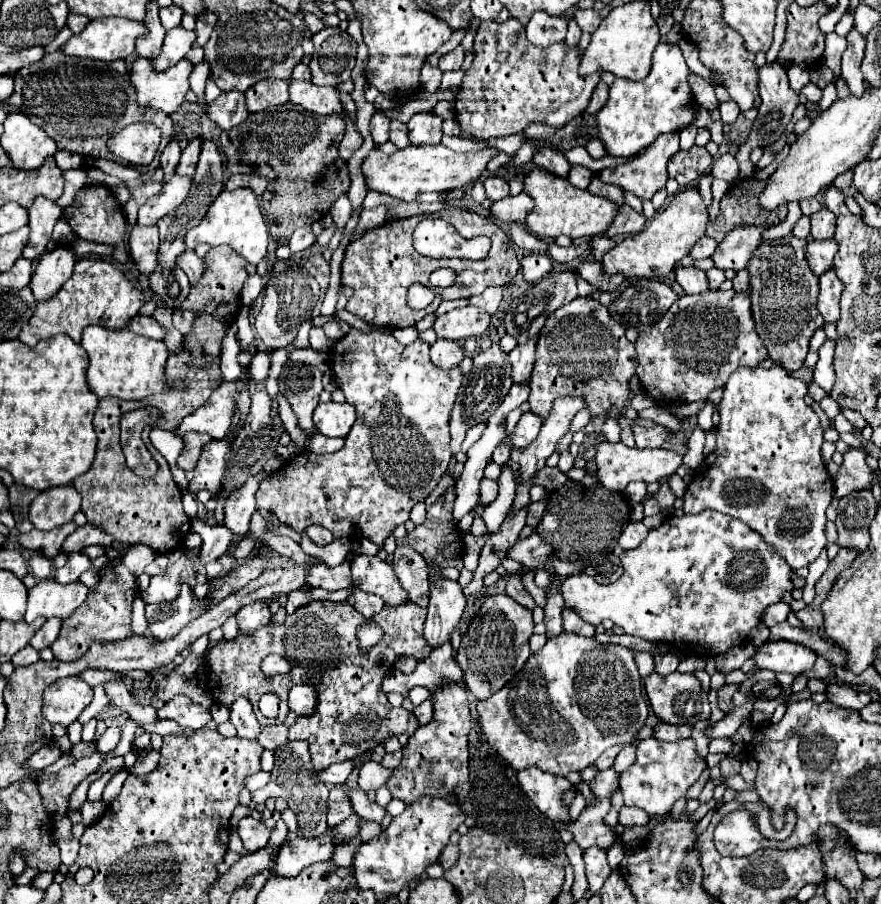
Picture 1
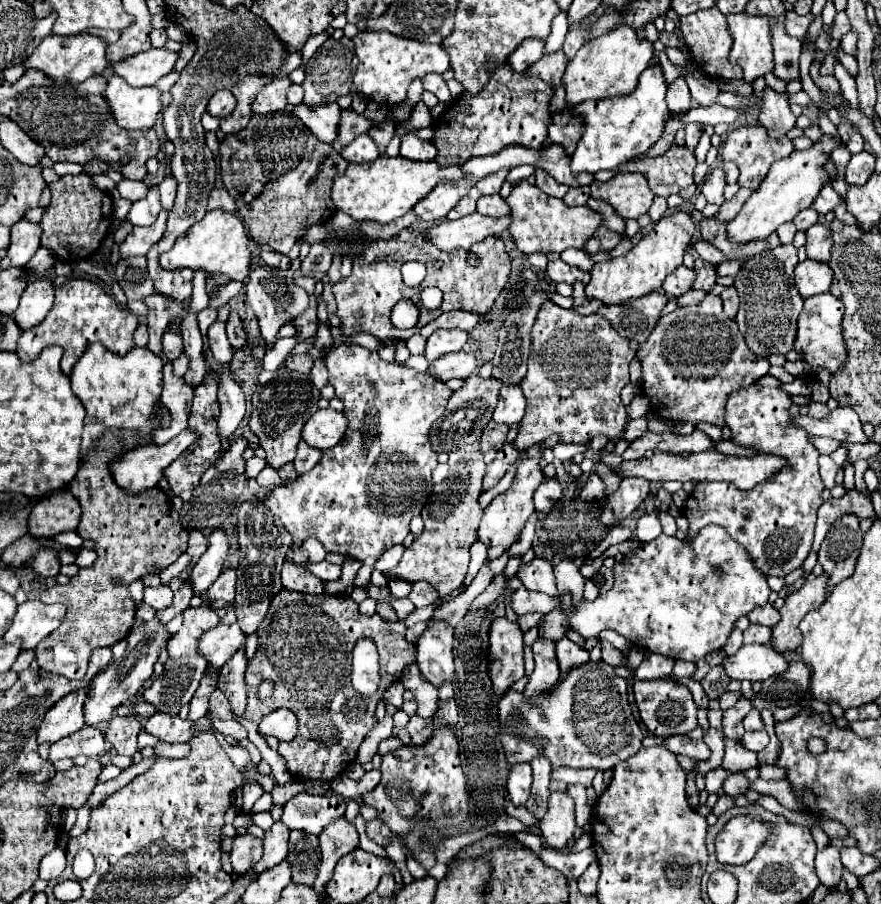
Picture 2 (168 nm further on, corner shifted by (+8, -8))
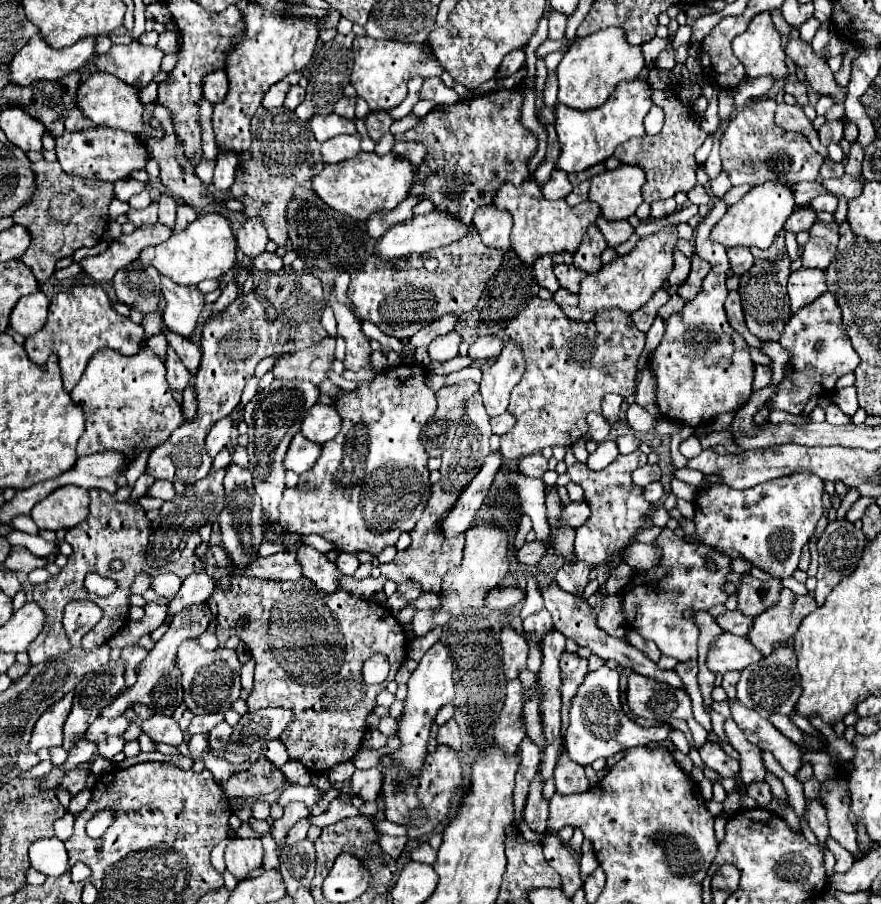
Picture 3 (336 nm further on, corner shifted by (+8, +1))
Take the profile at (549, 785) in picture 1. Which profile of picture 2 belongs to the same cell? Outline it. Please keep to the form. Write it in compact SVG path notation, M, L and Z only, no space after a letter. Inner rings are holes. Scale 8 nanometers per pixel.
M519 763L519 765L511 767L507 791L515 805L527 803L527 799L531 795L531 767L529 767L529 763Z

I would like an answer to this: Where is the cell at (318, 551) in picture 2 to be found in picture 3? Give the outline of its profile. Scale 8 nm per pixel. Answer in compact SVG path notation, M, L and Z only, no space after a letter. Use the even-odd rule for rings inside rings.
M303 544L297 550L297 560L301 562L303 568L303 576L309 578L317 588L329 592L329 590L337 590L337 578L341 576L341 572L337 570L337 566L333 566L331 560L327 560L325 554L321 554L319 550L315 550L313 546Z

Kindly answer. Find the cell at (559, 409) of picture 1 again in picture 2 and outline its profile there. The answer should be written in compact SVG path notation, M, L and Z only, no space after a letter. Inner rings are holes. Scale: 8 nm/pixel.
M541 443L531 445L525 453L527 453L527 459L521 465L517 465L517 473L515 473L511 487L505 493L497 495L483 513L483 519L481 519L481 525L479 525L479 531L477 531L477 541L487 545L487 561L497 559L505 551L509 551L509 547L519 539L529 515L535 511L533 509L533 493L539 487L539 483L543 481L543 471L541 471L541 465L539 465L541 455L543 455Z

